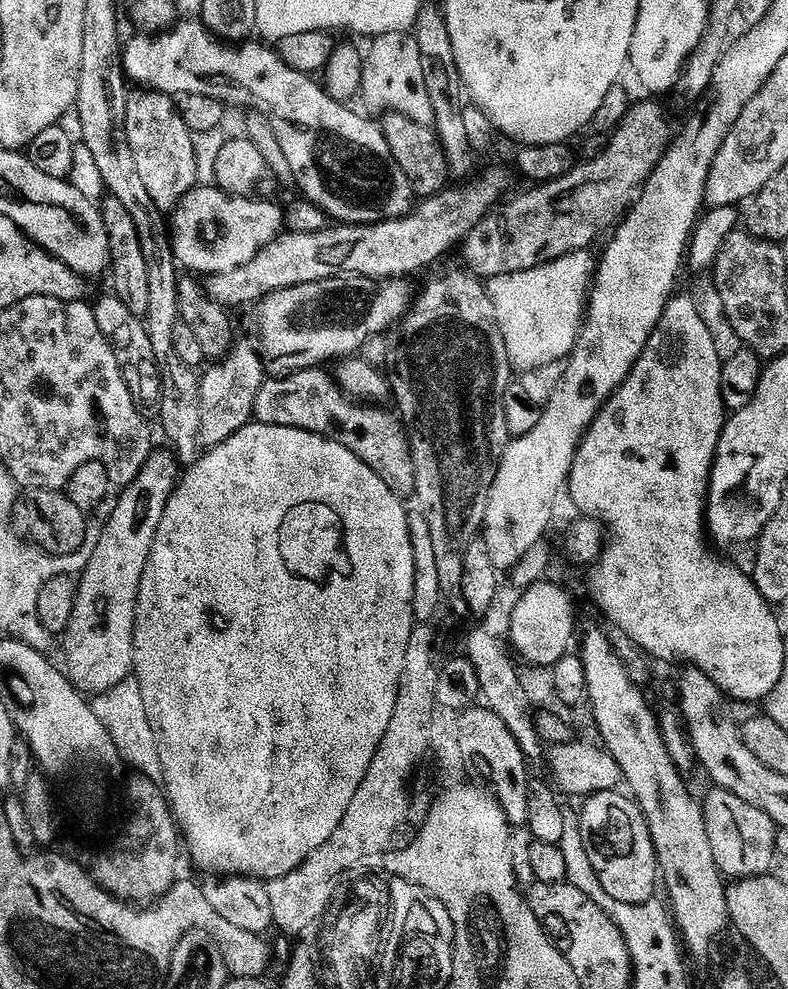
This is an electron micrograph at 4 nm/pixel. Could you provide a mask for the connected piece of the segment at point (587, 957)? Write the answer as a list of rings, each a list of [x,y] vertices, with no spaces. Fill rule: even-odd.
[[[571,882],[536,884],[526,896],[533,916],[576,968],[633,968],[620,927]]]

